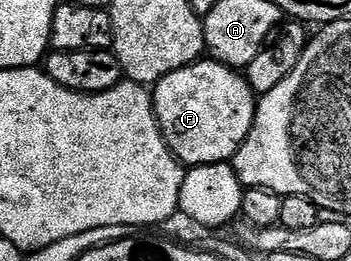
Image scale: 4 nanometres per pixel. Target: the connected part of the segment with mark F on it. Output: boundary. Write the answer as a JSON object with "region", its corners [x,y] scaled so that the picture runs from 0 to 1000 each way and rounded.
{"region":[[[595,218],[479,280],[436,322],[433,360],[467,540],[533,644],[664,613],[718,494],[735,414],[698,284]]]}

